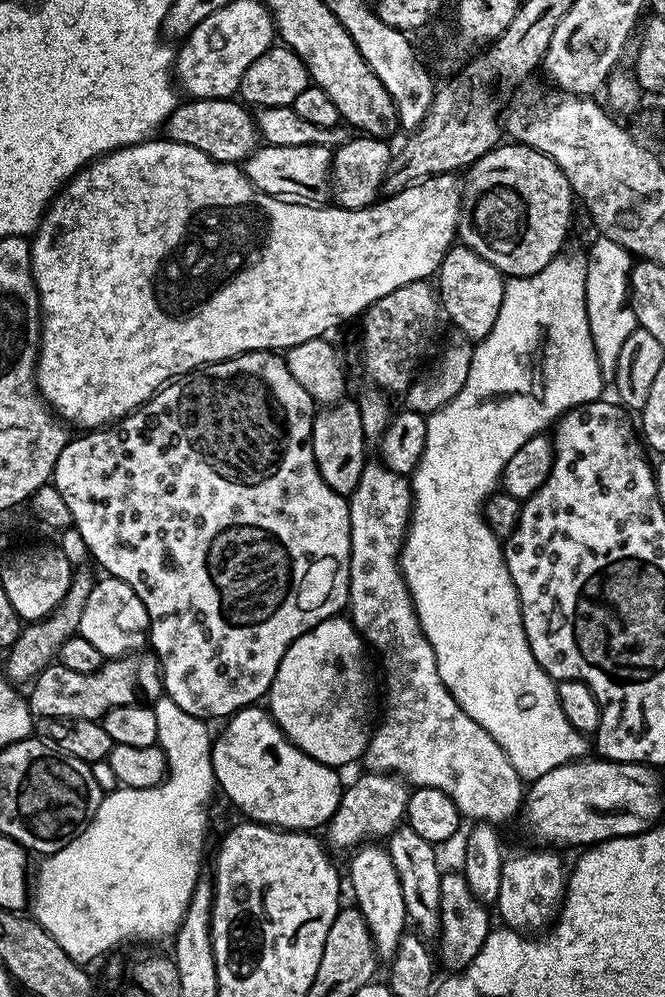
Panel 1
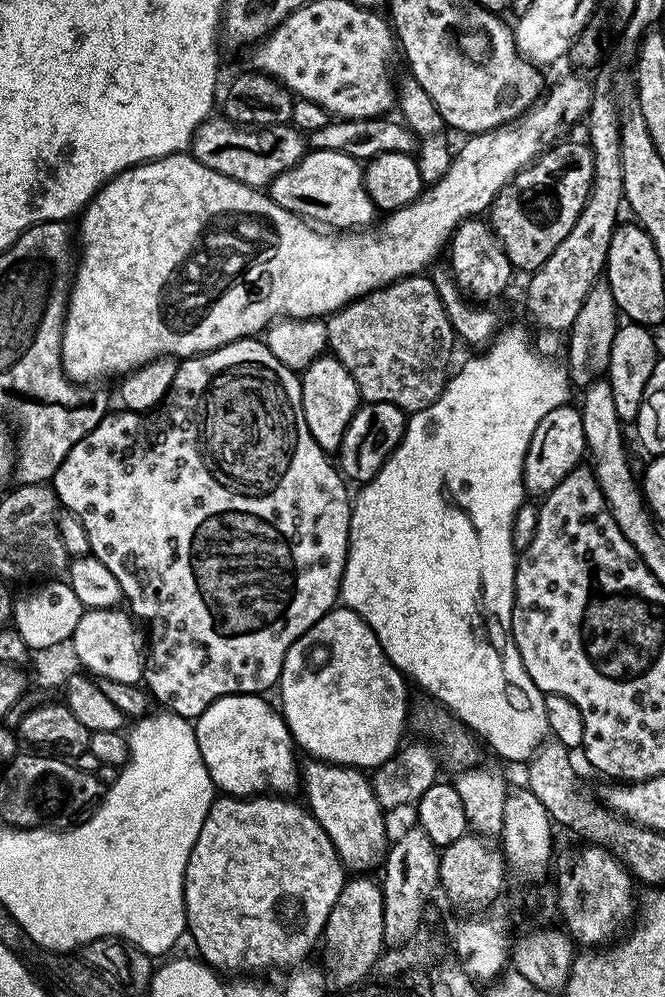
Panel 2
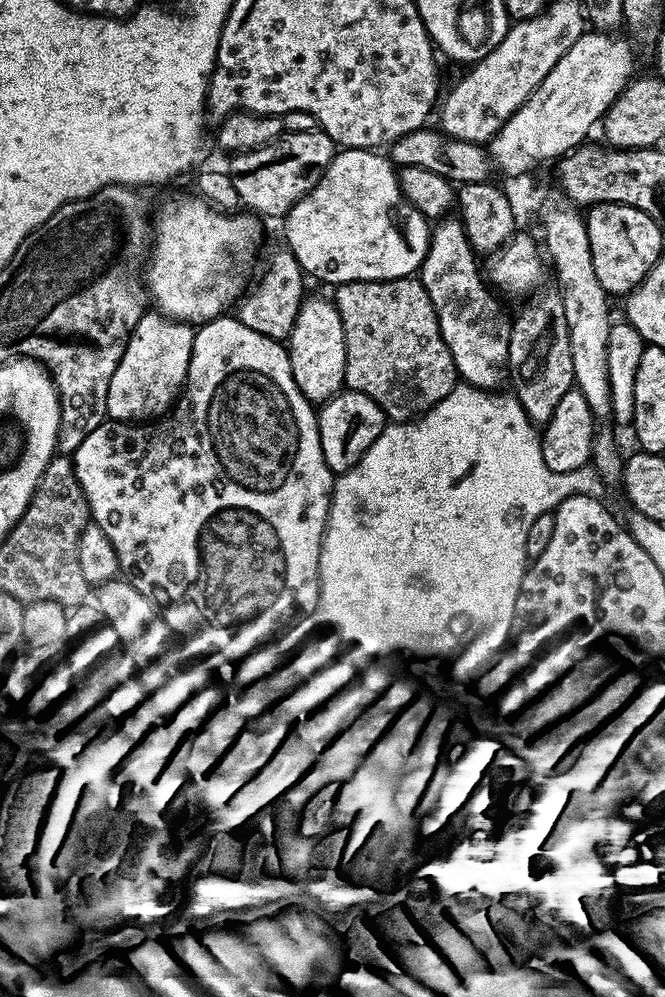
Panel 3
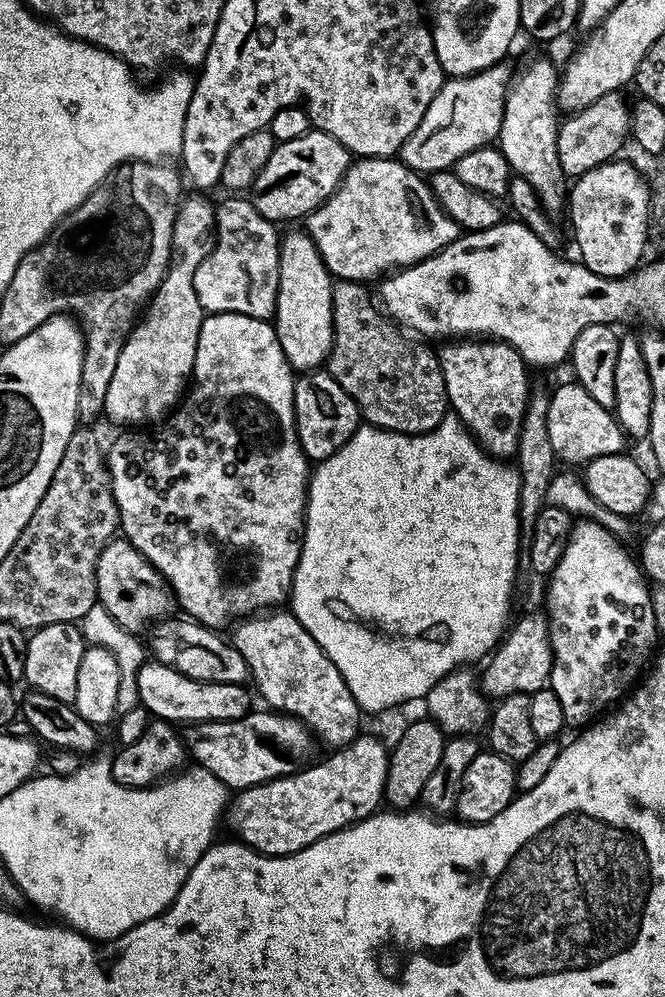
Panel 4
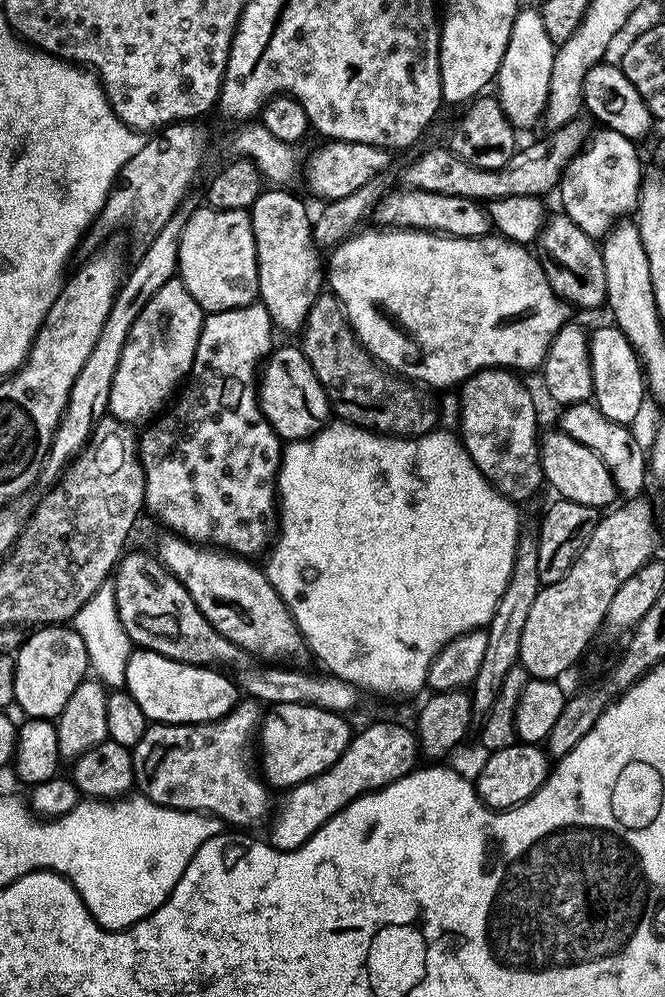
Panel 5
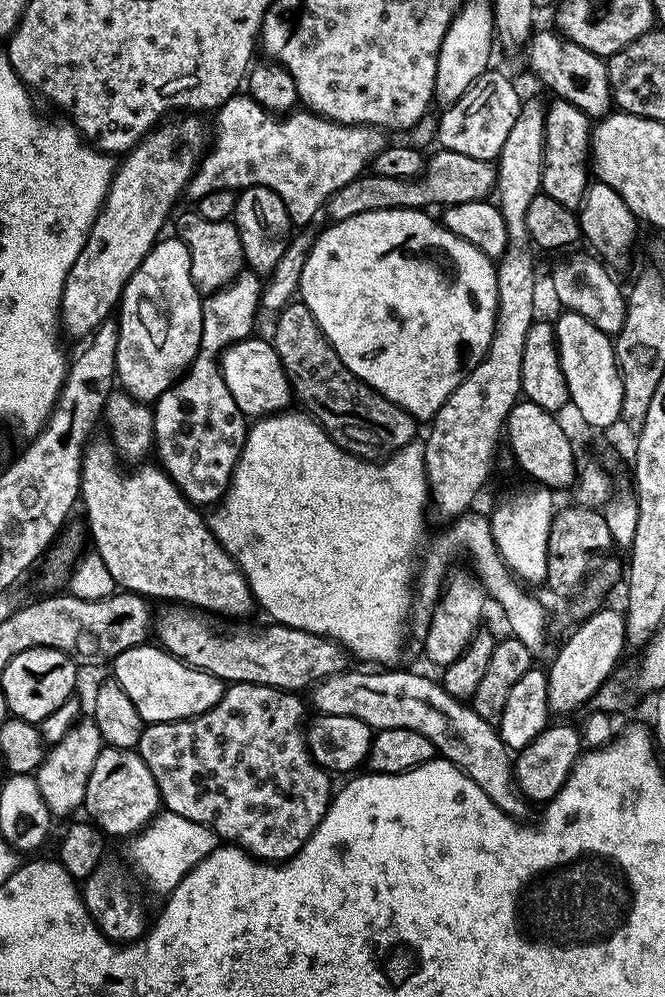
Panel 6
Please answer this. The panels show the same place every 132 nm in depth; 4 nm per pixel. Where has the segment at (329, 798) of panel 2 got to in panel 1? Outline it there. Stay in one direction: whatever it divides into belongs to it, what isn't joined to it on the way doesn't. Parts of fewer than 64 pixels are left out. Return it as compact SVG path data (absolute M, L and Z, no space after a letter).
M368 842L351 853L352 861L348 864L346 884L352 887L355 907L365 918L365 924L372 935L372 944L376 948L377 957L381 961L391 961L398 950L400 937L405 935L410 921L406 914L406 902L402 902L402 886L398 882L398 870L394 870L394 862L390 862L387 847L380 848L376 842Z

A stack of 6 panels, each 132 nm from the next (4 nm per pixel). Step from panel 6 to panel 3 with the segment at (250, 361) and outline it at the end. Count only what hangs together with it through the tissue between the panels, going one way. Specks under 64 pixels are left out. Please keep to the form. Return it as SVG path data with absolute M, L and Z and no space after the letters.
M346 388L325 401L317 411L319 441L322 442L323 458L333 475L349 472L362 454L374 444L378 434L382 434L386 423L384 411L369 395Z

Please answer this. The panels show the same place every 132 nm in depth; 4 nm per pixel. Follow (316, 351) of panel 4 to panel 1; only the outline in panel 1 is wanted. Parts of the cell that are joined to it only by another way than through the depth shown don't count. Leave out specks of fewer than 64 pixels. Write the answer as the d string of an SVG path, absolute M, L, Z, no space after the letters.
M345 398L339 404L321 407L312 418L312 449L314 462L318 466L318 474L322 474L322 482L330 486L339 496L351 496L362 478L362 470L366 463L364 457L366 437L362 430L362 414L360 405L355 399Z

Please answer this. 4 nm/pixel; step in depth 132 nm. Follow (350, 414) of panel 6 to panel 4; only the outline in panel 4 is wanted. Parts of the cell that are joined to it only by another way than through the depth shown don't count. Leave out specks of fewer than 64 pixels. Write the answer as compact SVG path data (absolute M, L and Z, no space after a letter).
M337 279L333 283L332 349L326 371L354 400L371 427L405 432L408 436L434 430L450 412L439 355L431 352L427 343L411 344L374 300L372 305L364 288L367 287L355 280Z

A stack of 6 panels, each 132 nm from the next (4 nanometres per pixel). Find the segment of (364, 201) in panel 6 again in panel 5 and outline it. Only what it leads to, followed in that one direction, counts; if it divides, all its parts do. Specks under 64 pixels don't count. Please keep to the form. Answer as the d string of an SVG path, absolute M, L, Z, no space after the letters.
M577 118L566 122L566 126L553 128L545 140L536 140L533 144L521 147L498 170L482 170L478 166L470 166L470 162L462 162L451 147L434 148L418 157L408 165L404 173L398 176L399 183L406 188L417 188L434 194L454 194L462 198L470 198L477 202L487 202L498 198L514 198L515 196L547 197L547 192L555 193L560 187L560 179L570 166L570 162L583 150L590 139L589 121Z

